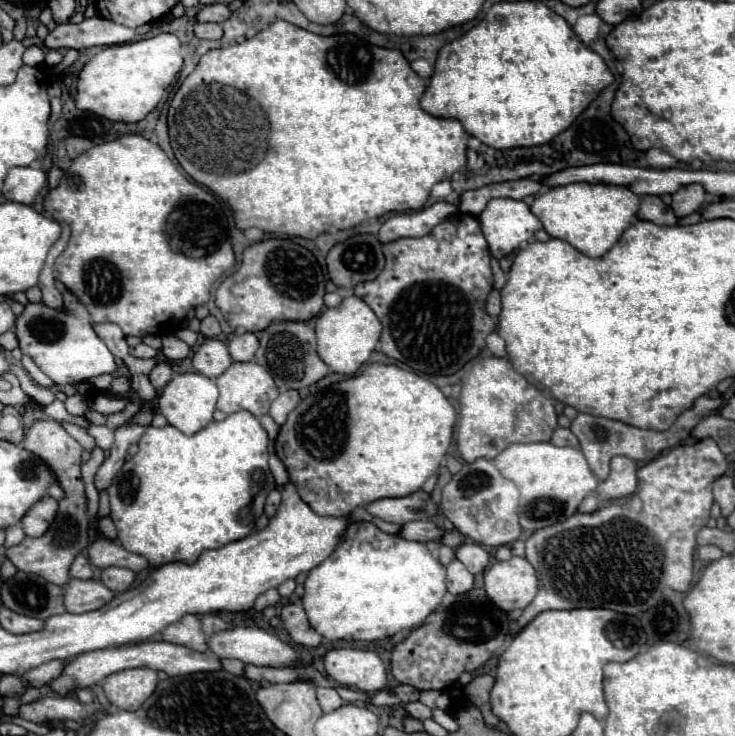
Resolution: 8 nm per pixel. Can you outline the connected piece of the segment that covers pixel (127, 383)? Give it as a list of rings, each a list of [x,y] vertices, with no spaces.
[[[115,376],[111,386],[107,390],[103,390],[103,394],[113,394],[113,396],[125,396],[131,388],[131,380],[127,376]]]

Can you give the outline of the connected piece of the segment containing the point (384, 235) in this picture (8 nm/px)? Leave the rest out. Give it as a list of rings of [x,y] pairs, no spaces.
[[[435,202],[423,210],[411,212],[411,214],[393,214],[387,222],[383,222],[381,230],[379,230],[379,240],[391,242],[397,238],[407,238],[407,236],[425,236],[427,232],[431,232],[431,228],[435,224],[439,224],[441,220],[445,220],[447,216],[455,214],[457,206],[449,204],[449,202]]]

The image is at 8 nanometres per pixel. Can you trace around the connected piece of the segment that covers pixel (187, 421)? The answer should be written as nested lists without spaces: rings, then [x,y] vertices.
[[[187,372],[187,374],[177,374],[175,378],[167,382],[167,386],[163,388],[157,400],[157,408],[171,426],[181,430],[183,434],[195,434],[213,420],[217,396],[219,396],[219,390],[217,390],[215,380],[197,372]]]

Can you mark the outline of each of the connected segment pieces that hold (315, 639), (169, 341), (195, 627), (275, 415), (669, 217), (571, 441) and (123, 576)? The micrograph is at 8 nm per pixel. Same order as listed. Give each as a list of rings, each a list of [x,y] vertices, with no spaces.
[[[301,604],[283,606],[281,620],[283,620],[285,630],[293,638],[293,642],[297,642],[301,646],[309,646],[309,648],[315,648],[315,646],[321,644],[321,636],[309,626],[305,610],[303,610]]]
[[[165,336],[161,350],[163,350],[167,360],[183,360],[189,354],[189,346],[175,336]]]
[[[193,614],[183,616],[175,624],[169,624],[161,632],[161,636],[163,636],[165,642],[181,644],[181,646],[187,646],[187,648],[195,648],[197,652],[207,652],[209,650],[207,648],[207,638],[205,638],[205,634],[201,630],[201,622]]]
[[[287,390],[287,392],[281,392],[275,400],[273,400],[273,404],[271,404],[271,410],[269,410],[269,414],[271,414],[271,418],[281,426],[285,420],[287,420],[287,416],[289,416],[289,412],[295,408],[295,404],[299,404],[299,394],[295,392],[295,390]]]
[[[643,196],[643,202],[641,202],[637,216],[643,220],[661,224],[661,226],[673,226],[679,222],[675,212],[669,206],[665,206],[659,196]]]
[[[557,428],[553,438],[551,438],[551,444],[555,446],[573,446],[573,448],[579,448],[579,440],[577,436],[569,430],[569,428]]]
[[[105,568],[101,570],[101,582],[111,588],[113,592],[125,592],[131,588],[131,584],[135,582],[135,574],[129,568]]]

